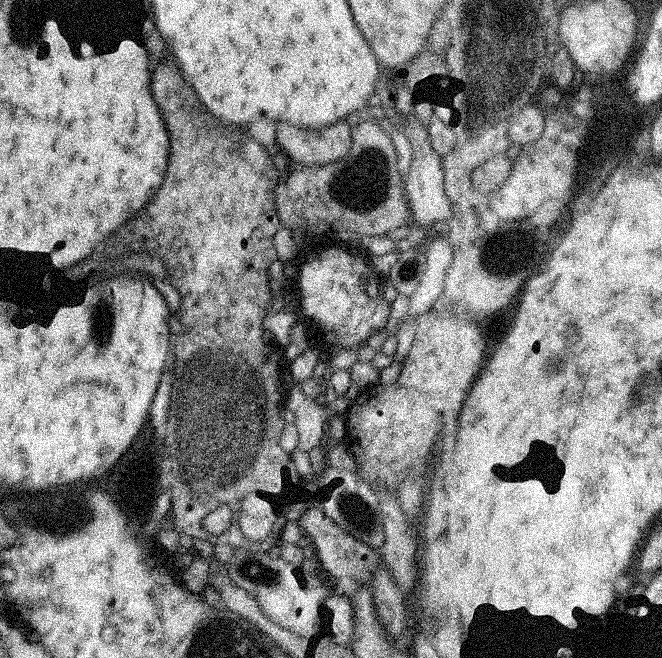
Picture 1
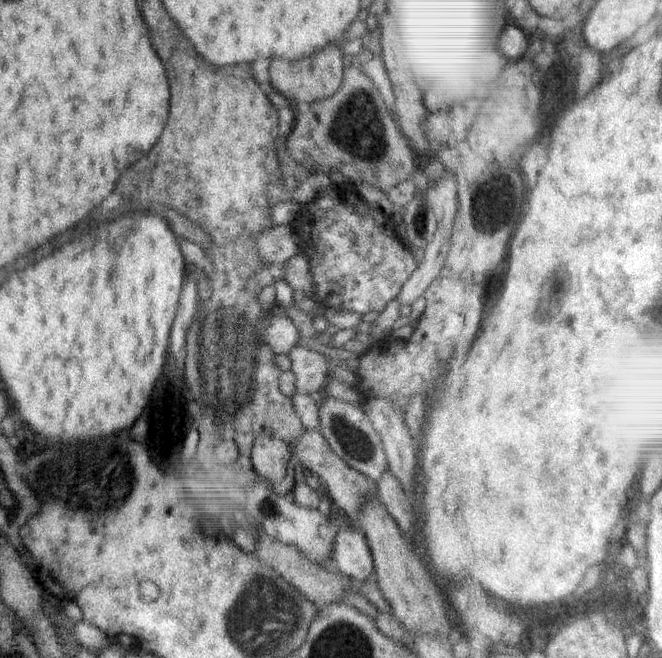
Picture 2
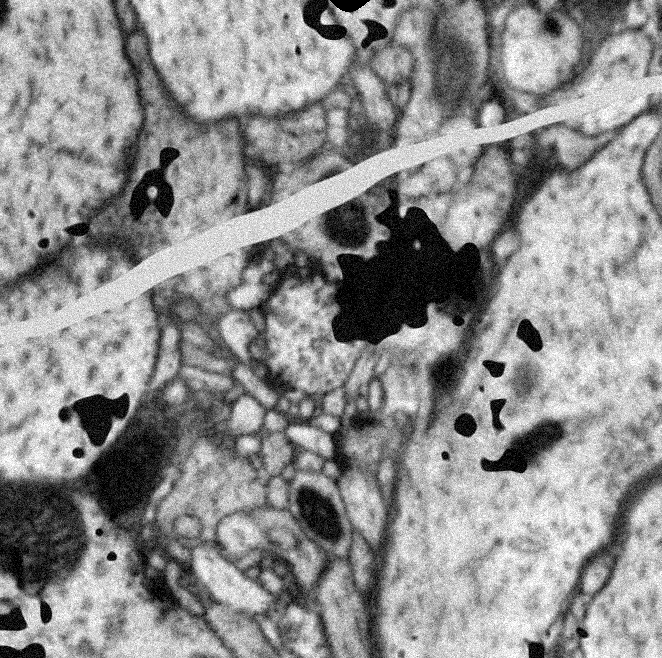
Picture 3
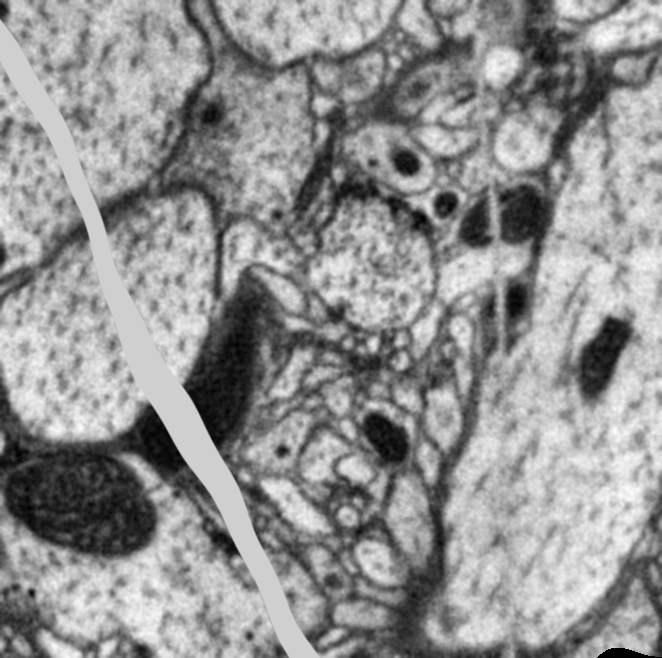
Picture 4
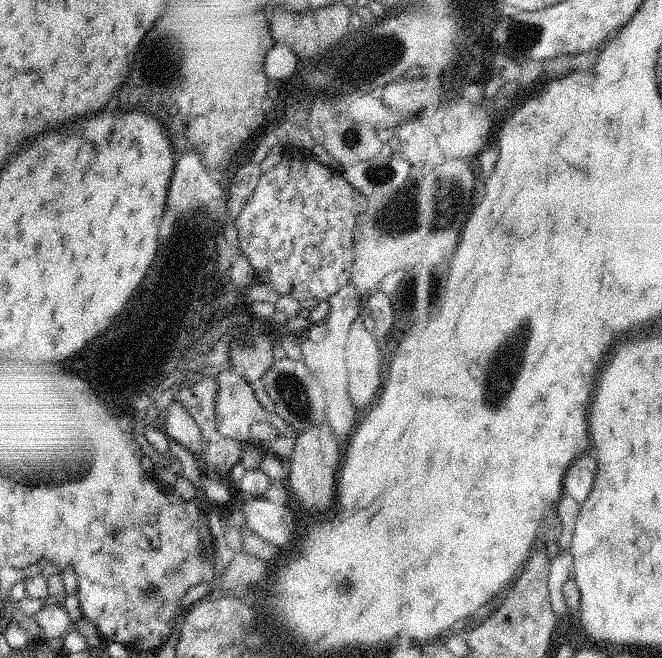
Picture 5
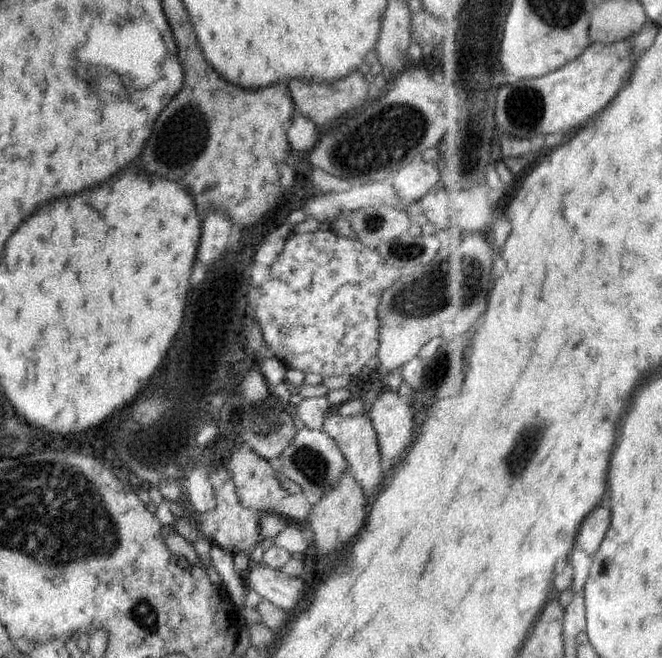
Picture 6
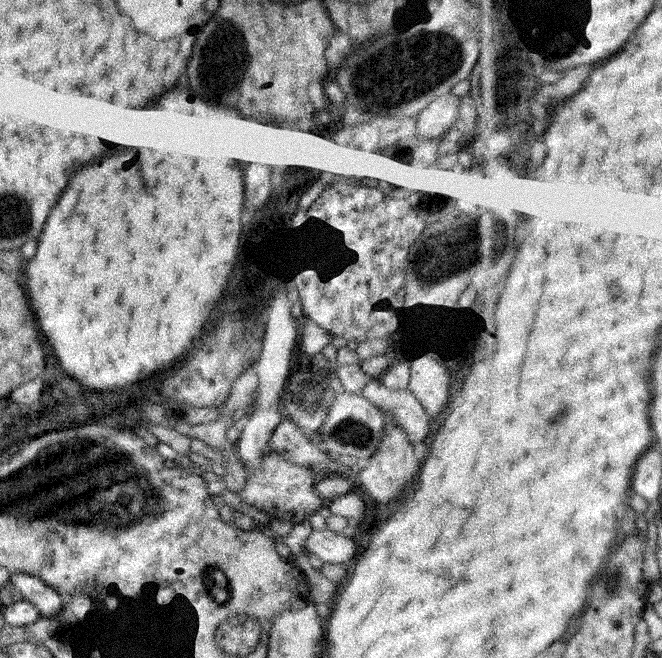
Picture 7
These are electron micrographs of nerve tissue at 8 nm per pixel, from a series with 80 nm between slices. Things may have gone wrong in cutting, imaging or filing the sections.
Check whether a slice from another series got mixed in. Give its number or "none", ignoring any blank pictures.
none

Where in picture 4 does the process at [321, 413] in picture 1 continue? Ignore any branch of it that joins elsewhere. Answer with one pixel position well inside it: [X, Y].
[338, 394]

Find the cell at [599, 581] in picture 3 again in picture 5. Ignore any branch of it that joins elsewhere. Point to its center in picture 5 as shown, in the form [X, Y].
[582, 480]

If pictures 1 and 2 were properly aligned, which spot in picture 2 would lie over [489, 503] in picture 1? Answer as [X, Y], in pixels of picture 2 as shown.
[494, 440]

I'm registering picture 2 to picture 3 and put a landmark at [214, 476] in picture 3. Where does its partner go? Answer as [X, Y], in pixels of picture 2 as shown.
[244, 395]

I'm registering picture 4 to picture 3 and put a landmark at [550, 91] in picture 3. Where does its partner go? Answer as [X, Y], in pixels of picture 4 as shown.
[609, 17]

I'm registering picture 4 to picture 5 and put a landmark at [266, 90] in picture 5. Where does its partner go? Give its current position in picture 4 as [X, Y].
[318, 129]

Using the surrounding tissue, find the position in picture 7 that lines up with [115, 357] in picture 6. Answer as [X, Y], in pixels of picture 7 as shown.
[159, 326]

